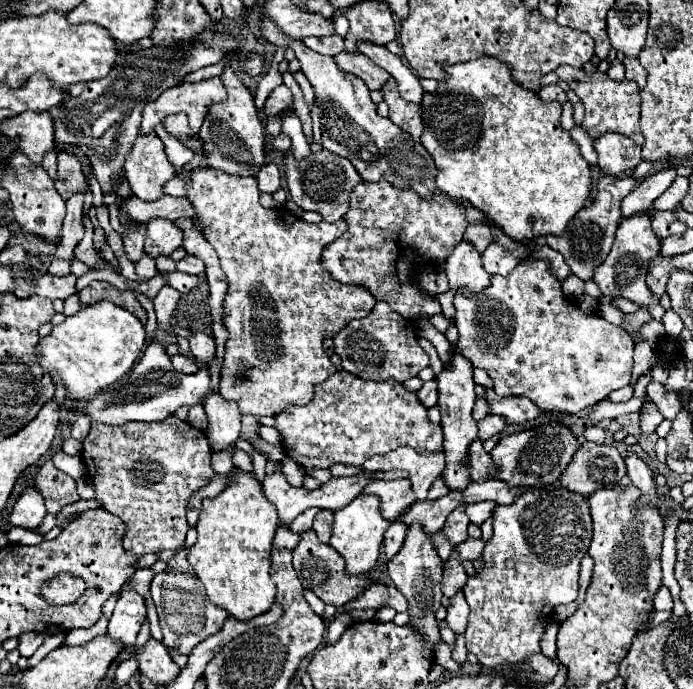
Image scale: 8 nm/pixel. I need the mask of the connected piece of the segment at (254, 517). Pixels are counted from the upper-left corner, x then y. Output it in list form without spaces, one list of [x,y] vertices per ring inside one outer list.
[[[234,467],[228,477],[230,485],[218,497],[202,501],[196,523],[198,541],[190,549],[188,561],[204,583],[210,601],[226,609],[228,615],[246,621],[266,613],[276,597],[276,585],[270,577],[270,551],[278,515],[252,473]]]

